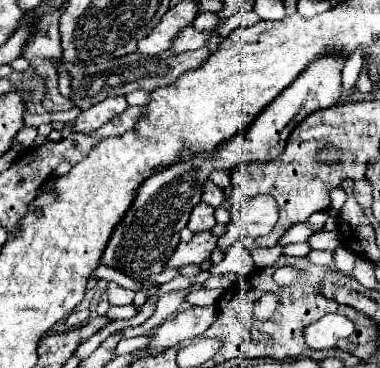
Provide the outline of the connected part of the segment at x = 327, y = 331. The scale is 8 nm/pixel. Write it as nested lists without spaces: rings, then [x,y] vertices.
[[[325,314],[317,322],[309,324],[303,330],[305,342],[315,350],[331,350],[337,346],[337,340],[347,338],[355,332],[355,326],[347,316],[341,314]]]

